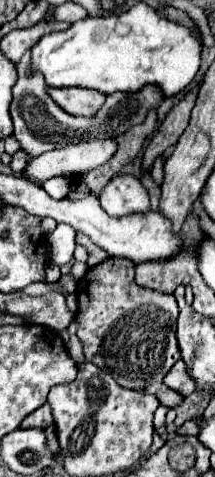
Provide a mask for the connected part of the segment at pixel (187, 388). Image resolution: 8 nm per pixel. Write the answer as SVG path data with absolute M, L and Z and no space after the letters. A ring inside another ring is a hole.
M178 360L172 370L164 376L164 384L168 384L170 390L178 392L184 398L194 392L194 380L190 380L190 374L186 374L186 366L182 360Z

